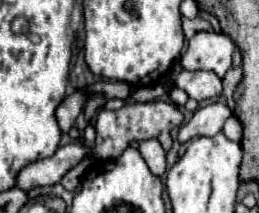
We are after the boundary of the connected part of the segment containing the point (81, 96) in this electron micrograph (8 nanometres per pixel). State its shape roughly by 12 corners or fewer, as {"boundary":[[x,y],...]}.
{"boundary":[[75,91],[59,105],[57,121],[69,133],[87,95]]}

